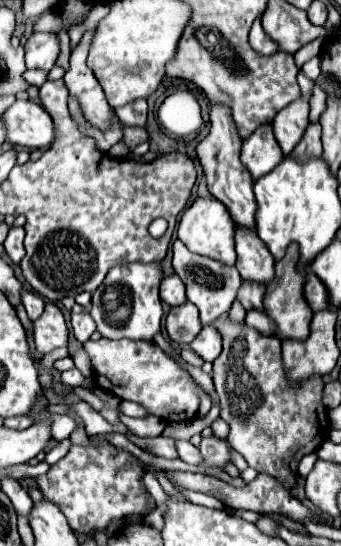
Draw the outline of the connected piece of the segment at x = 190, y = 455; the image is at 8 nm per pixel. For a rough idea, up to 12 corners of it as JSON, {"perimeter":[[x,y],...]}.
{"perimeter":[[178,440],[178,456],[184,462],[200,466],[202,454],[196,446]]}

